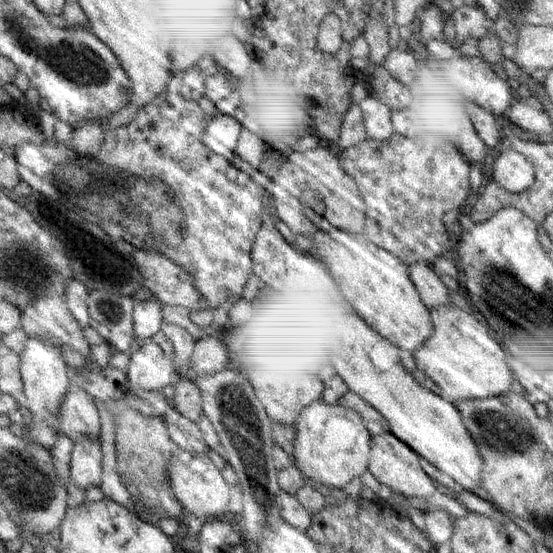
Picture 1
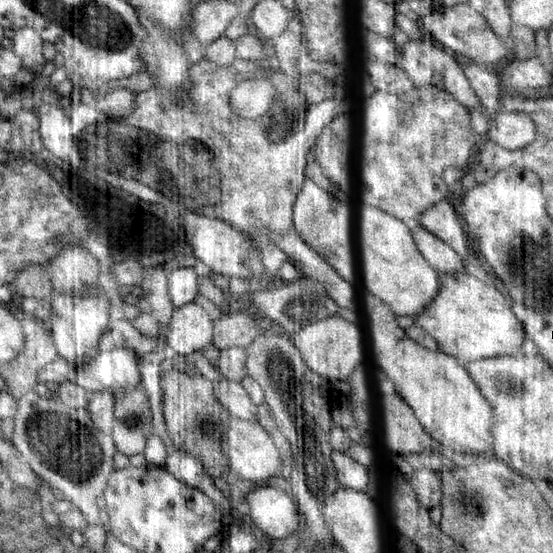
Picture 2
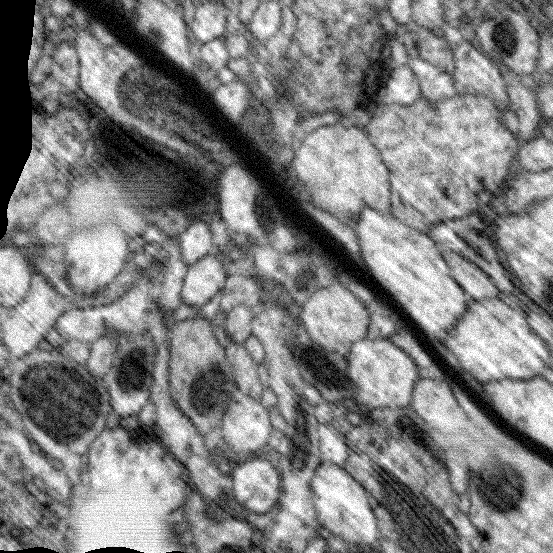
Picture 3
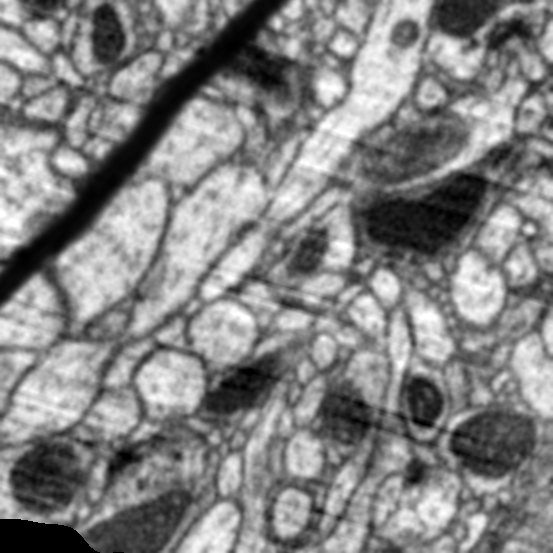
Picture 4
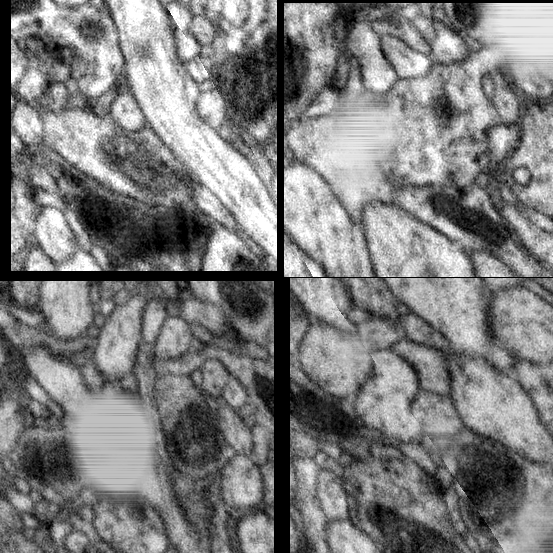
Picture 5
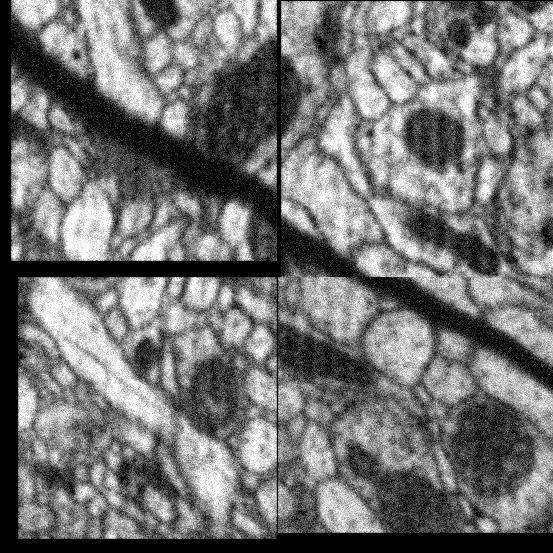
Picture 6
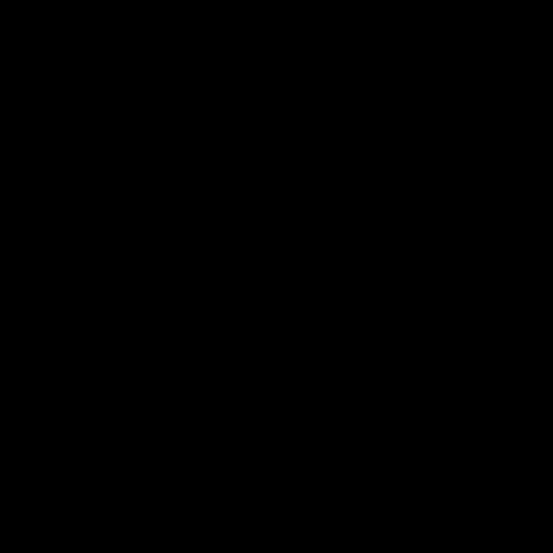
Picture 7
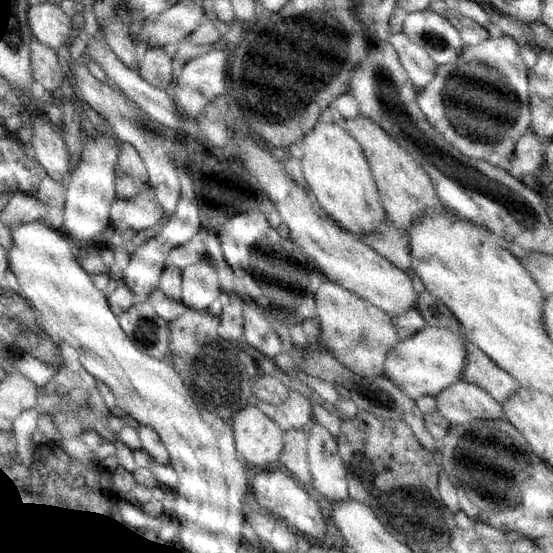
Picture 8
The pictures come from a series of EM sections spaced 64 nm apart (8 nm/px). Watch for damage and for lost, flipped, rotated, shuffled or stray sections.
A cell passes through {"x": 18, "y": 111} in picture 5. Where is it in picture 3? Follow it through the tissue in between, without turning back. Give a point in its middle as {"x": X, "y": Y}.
{"x": 63, "y": 78}

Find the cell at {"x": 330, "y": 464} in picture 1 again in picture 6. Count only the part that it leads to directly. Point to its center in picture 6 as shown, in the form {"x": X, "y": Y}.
{"x": 401, "y": 344}

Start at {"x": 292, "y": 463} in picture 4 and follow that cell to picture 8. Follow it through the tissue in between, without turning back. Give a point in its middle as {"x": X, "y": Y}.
{"x": 261, "y": 443}

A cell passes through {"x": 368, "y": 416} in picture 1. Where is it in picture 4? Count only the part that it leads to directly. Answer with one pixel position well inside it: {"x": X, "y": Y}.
{"x": 119, "y": 373}

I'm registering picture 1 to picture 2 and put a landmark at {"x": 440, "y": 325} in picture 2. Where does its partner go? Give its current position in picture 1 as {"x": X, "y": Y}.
{"x": 437, "y": 368}

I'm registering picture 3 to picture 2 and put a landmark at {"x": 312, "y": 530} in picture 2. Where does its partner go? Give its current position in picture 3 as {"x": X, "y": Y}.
{"x": 292, "y": 501}

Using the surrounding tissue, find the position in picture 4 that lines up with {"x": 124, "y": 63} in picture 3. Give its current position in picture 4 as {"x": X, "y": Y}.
{"x": 468, "y": 110}

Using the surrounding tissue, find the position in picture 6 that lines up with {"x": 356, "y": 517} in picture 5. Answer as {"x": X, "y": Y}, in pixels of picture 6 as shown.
{"x": 347, "y": 469}

